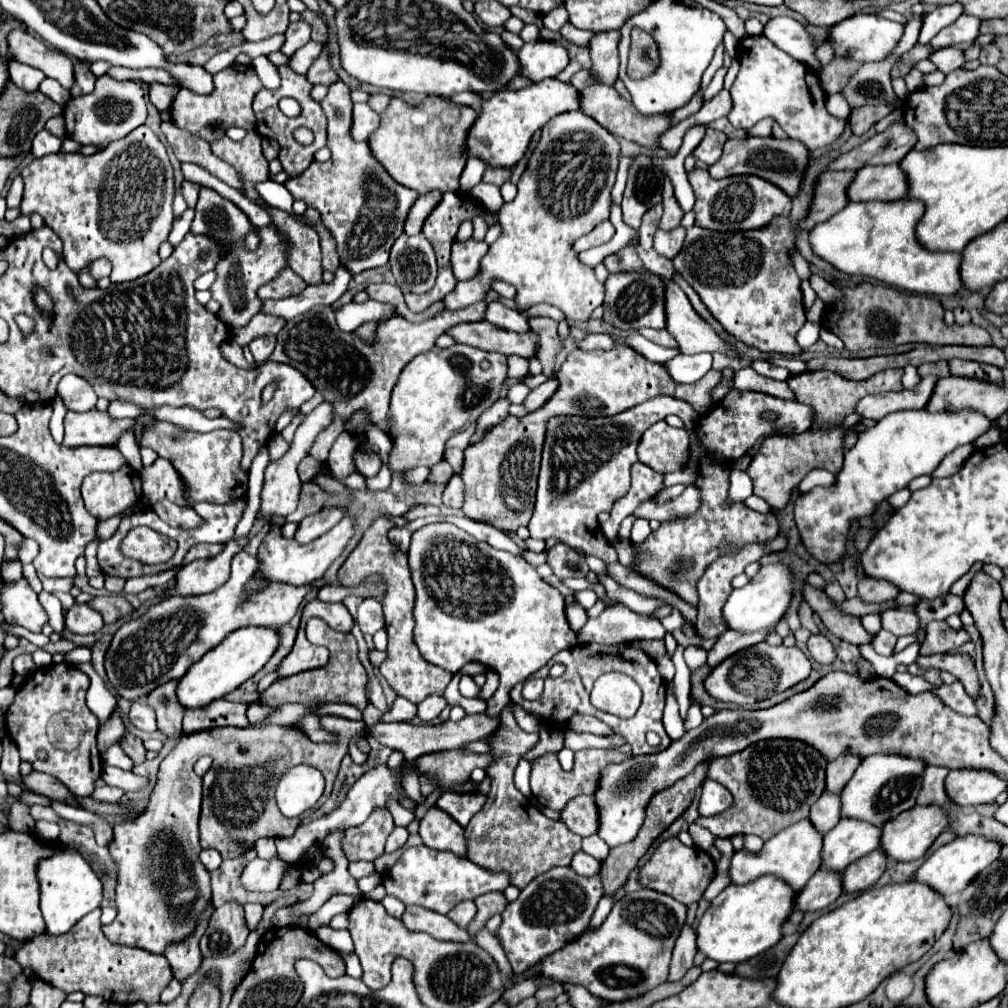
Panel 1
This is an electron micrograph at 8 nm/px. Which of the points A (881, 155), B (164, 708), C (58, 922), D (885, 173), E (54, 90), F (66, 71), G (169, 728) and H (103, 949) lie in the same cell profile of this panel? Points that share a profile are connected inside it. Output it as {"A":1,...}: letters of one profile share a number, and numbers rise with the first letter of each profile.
{"A":1,"B":2,"C":3,"D":4,"E":5,"F":6,"G":2,"H":7}

